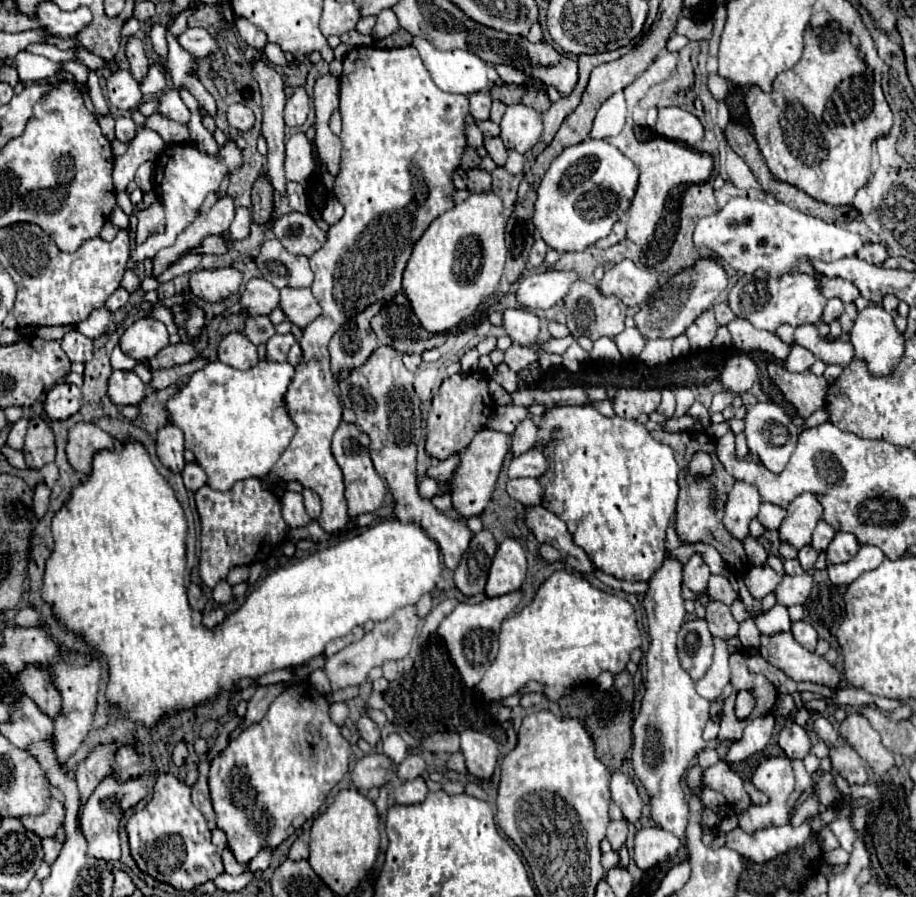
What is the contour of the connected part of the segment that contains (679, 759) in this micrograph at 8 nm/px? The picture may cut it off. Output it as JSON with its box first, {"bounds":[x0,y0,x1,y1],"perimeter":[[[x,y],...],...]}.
{"bounds":[632,527,710,837],"perimeter":[[[674,527],[666,535],[666,557],[662,565],[654,571],[648,581],[648,591],[644,595],[644,609],[648,617],[650,631],[650,649],[646,653],[648,677],[646,693],[642,699],[642,709],[634,721],[634,747],[632,747],[632,767],[646,791],[650,793],[652,819],[666,831],[672,831],[676,837],[686,835],[688,825],[688,803],[682,777],[690,767],[690,761],[696,753],[706,747],[702,739],[702,729],[710,719],[708,709],[710,701],[700,697],[694,689],[694,681],[684,669],[680,669],[680,659],[676,655],[676,635],[686,621],[684,597],[682,597],[682,561],[670,553],[680,547],[680,539]]]}

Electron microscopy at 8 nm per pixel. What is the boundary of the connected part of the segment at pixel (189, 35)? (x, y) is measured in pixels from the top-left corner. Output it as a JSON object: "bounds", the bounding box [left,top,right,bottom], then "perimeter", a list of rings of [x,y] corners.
{"bounds":[176,29,216,57],"perimeter":[[[186,29],[176,39],[194,57],[206,57],[216,51],[216,41],[206,29]]]}

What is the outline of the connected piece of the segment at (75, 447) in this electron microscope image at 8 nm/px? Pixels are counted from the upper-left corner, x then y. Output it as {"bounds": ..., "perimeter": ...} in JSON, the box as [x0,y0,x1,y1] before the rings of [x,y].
{"bounds":[66,423,114,477],"perimeter":[[[78,423],[70,429],[66,453],[68,453],[70,465],[80,475],[90,477],[92,459],[94,459],[96,453],[100,453],[104,449],[112,451],[114,449],[114,439],[106,431],[96,427],[94,423]]]}

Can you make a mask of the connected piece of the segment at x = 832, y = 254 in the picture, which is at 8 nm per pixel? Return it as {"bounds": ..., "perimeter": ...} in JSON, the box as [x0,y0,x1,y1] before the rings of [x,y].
{"bounds":[694,197,868,277],"perimeter":[[[738,197],[722,207],[716,215],[698,221],[694,243],[696,247],[708,247],[712,257],[732,265],[740,273],[766,269],[772,277],[780,277],[782,273],[796,271],[800,259],[836,261],[848,255],[856,255],[858,249],[862,249],[862,245],[868,241],[864,241],[858,233],[800,213],[798,209],[792,209],[784,203],[766,203]]]}

